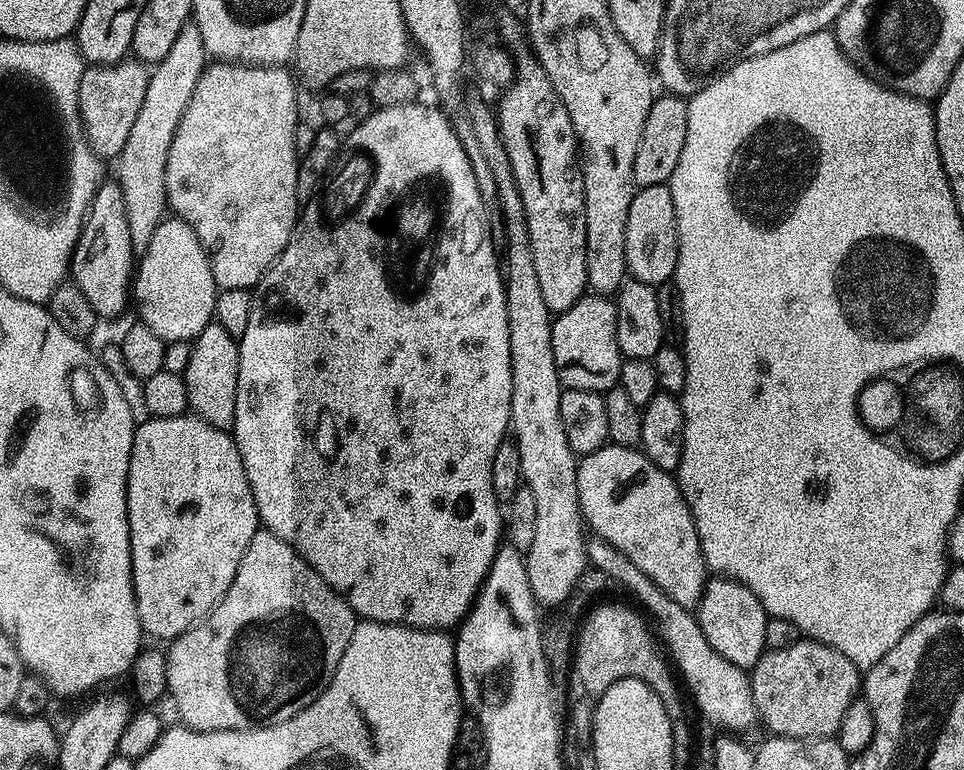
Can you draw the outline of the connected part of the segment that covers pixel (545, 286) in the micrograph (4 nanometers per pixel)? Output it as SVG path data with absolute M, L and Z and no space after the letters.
M524 50L521 56L515 57L516 79L503 89L500 100L500 109L495 109L494 115L496 123L500 125L500 137L506 146L506 154L510 158L510 166L514 170L514 178L518 182L518 190L522 194L522 206L526 206L526 226L530 234L530 250L534 254L534 270L538 273L538 282L542 289L542 299L546 302L548 311L553 314L559 314L570 310L574 302L578 302L581 296L585 295L588 288L588 275L586 274L586 198L584 197L584 173L581 165L578 163L578 141L576 131L570 122L570 114L562 102L562 98L556 93L556 87L550 82L546 70L537 62L536 57L531 51Z

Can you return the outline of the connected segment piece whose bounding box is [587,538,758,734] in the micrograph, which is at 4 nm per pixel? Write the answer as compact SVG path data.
M592 538L587 541L587 545L589 565L596 568L601 577L609 576L610 579L617 580L622 587L629 588L640 599L639 607L651 617L654 624L656 619L655 627L658 629L659 639L678 672L680 667L679 675L682 680L684 675L701 714L710 723L724 728L720 730L727 730L732 734L744 734L740 732L757 727L758 717L749 673L734 666L734 662L726 662L726 658L722 658L722 654L718 654L714 646L706 642L706 634L702 634L699 619L689 609L678 606L678 602L674 602L674 598L666 594L666 590L662 590L650 577L642 574L642 570L638 570L638 566L634 566L634 562L630 562L630 558L626 558L626 554L622 554L622 550L618 550L610 542Z

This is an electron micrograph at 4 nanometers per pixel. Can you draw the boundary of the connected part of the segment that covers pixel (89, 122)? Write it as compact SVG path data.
M135 58L91 69L90 76L96 79L96 84L89 83L78 90L78 120L84 123L83 139L97 156L119 157L122 146L126 146L126 137L134 126L134 118L138 118L142 98L146 98L148 74L149 69Z

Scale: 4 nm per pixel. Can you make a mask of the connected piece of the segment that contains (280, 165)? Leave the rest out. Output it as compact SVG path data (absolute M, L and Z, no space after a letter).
M231 62L209 63L205 67L202 78L198 78L198 86L194 86L194 94L178 122L178 130L174 134L174 142L170 142L170 150L166 158L168 206L179 219L187 222L190 230L194 230L194 234L198 234L198 242L202 242L204 253L208 255L210 270L217 289L255 289L260 281L263 280L265 274L271 270L272 263L282 254L282 250L286 250L286 246L292 237L292 231L296 229L296 221L302 208L302 202L296 196L300 161L294 150L294 130L298 123L295 83L297 84L297 81L294 79L293 73L284 66L274 64L234 64Z

